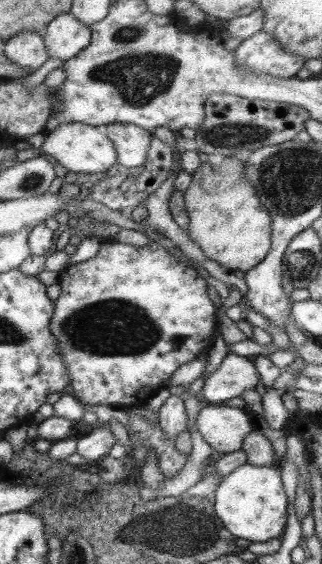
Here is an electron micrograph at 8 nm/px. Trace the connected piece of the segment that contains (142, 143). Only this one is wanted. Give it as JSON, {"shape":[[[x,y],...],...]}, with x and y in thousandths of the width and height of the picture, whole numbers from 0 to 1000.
{"shape":[[[335,220],[329,239],[360,262],[363,289],[394,298],[457,287],[472,239],[422,220]]]}

